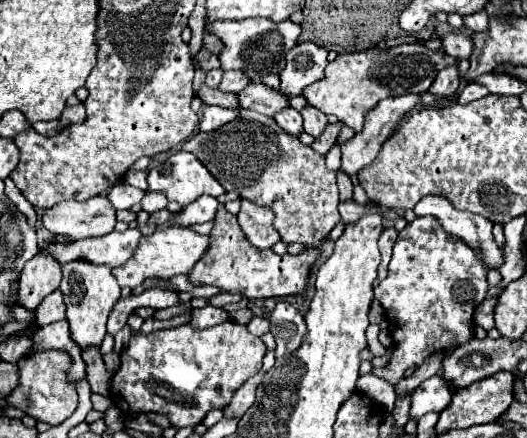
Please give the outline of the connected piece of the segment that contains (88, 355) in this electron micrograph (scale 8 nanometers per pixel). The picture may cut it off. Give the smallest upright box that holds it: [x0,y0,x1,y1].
[83,347,111,395]

